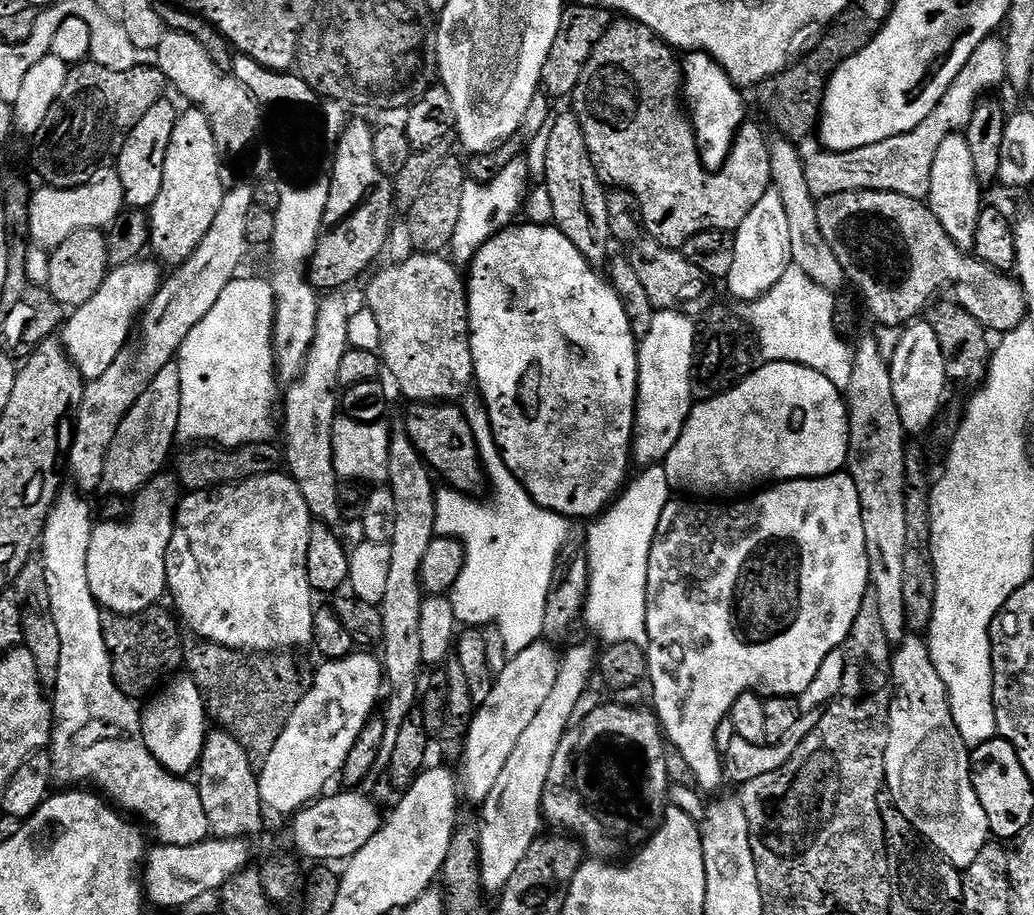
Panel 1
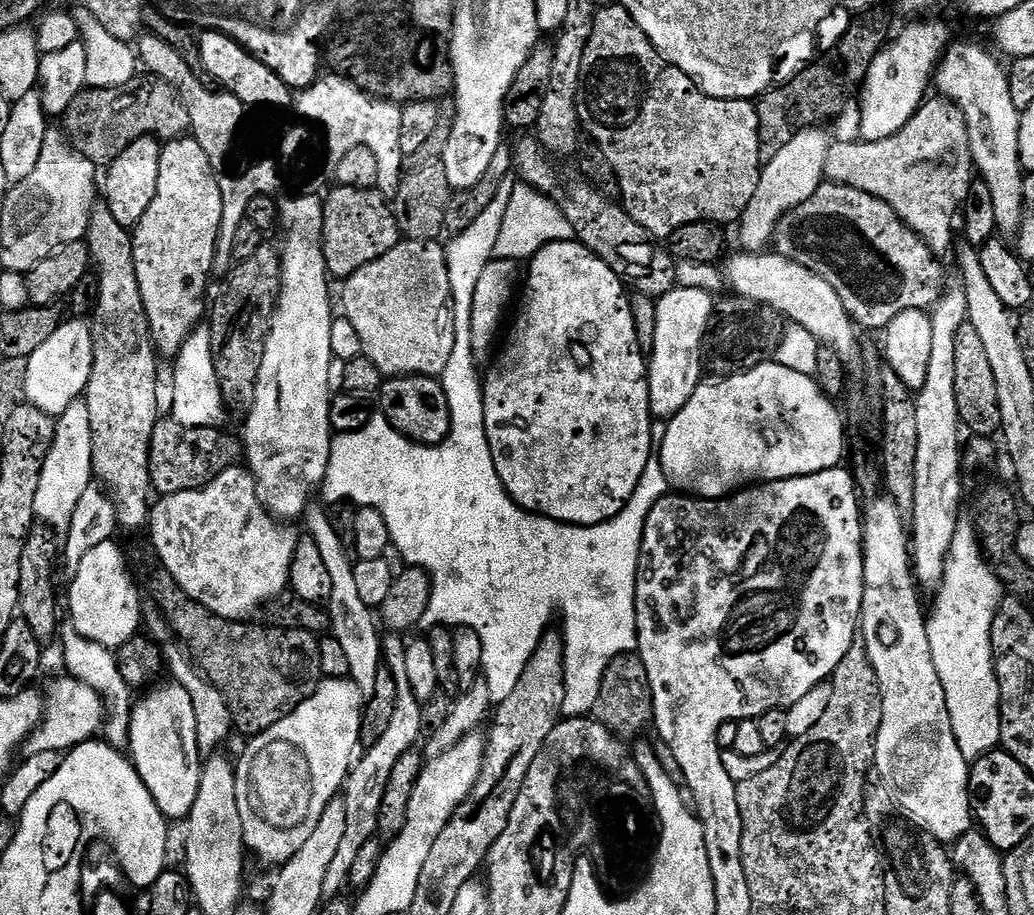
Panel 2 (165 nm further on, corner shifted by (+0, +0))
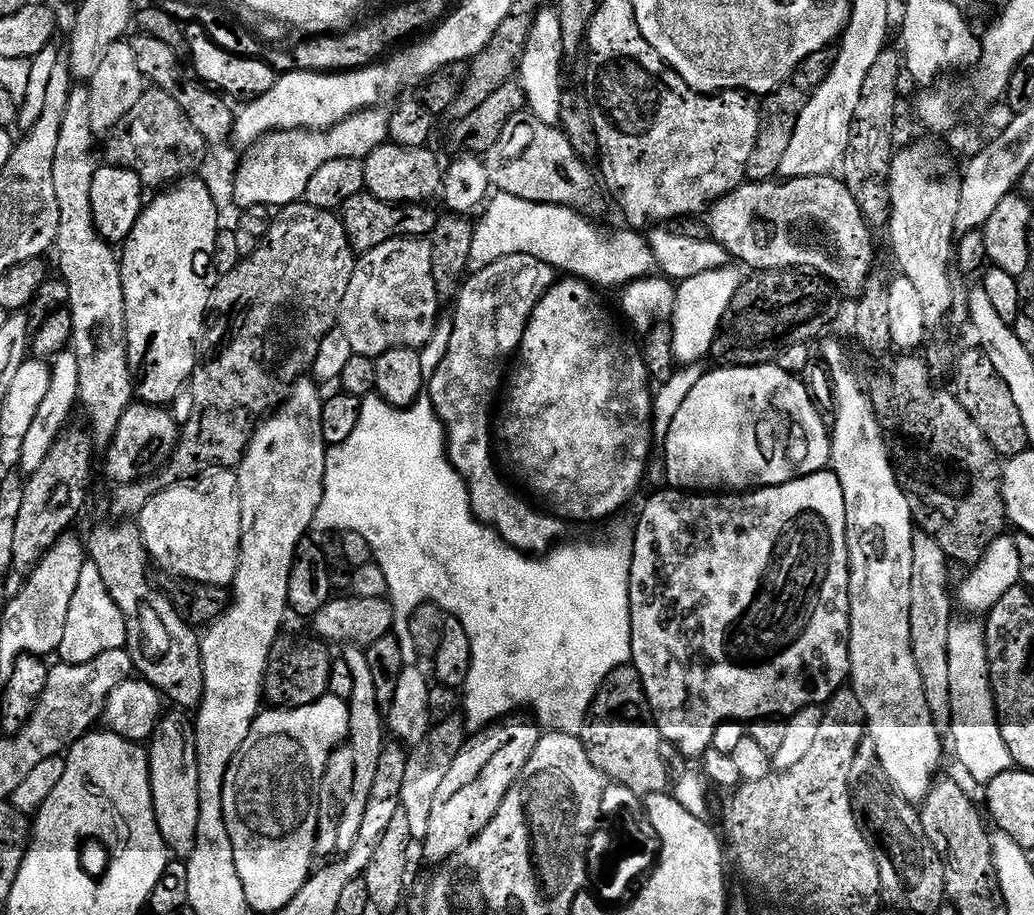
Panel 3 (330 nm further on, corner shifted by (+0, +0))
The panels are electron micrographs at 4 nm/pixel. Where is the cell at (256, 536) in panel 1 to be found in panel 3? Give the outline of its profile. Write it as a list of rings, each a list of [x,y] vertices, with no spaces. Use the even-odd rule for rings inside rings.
[[[217,470],[191,482],[172,484],[164,488],[141,510],[138,517],[140,536],[149,557],[156,560],[173,577],[193,580],[199,584],[231,585],[236,577],[240,561],[240,539],[242,538],[242,502],[236,473],[232,470]]]

